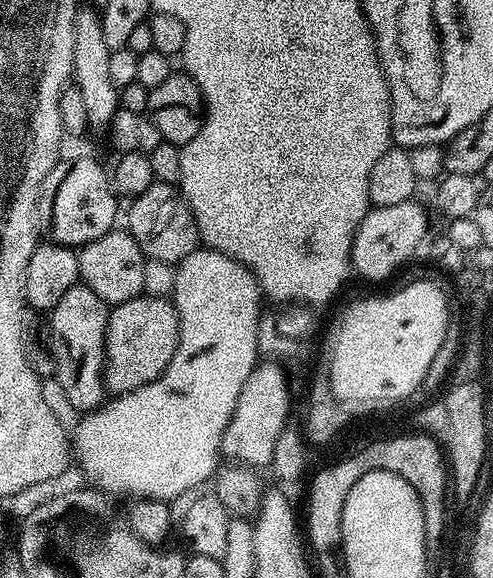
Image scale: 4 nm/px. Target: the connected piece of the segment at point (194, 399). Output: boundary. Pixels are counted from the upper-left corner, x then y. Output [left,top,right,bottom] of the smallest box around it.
[72,246,264,502]

